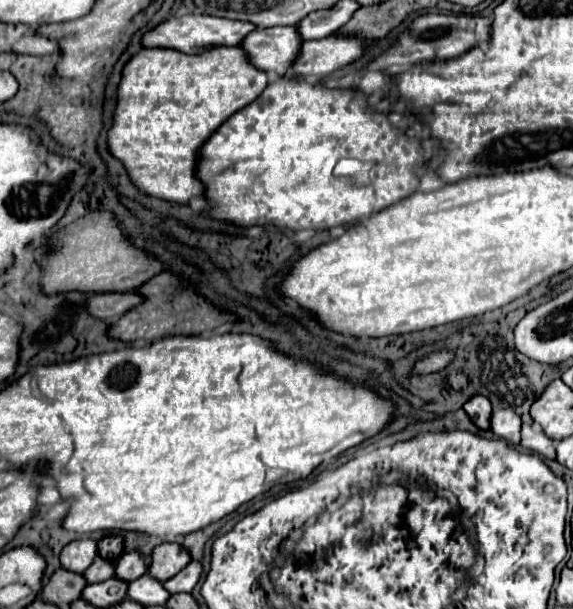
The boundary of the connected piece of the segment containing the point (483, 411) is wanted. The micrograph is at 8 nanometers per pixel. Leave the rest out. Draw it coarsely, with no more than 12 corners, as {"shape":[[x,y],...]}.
{"shape":[[484,396],[464,404],[466,414],[480,430],[490,430],[492,408]]}

